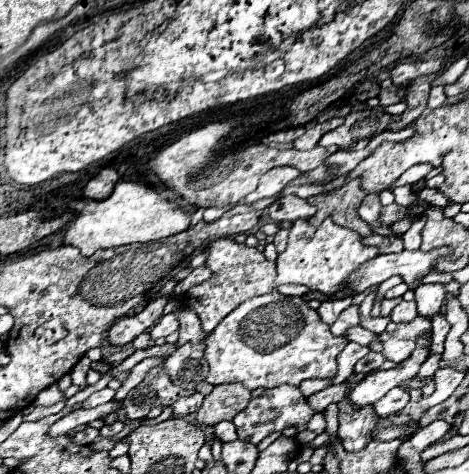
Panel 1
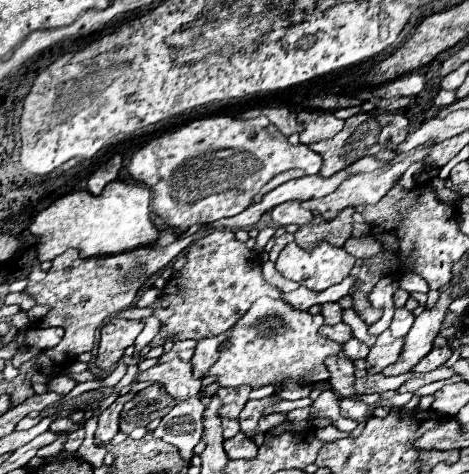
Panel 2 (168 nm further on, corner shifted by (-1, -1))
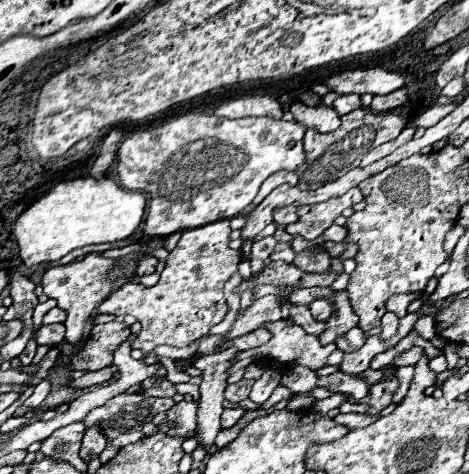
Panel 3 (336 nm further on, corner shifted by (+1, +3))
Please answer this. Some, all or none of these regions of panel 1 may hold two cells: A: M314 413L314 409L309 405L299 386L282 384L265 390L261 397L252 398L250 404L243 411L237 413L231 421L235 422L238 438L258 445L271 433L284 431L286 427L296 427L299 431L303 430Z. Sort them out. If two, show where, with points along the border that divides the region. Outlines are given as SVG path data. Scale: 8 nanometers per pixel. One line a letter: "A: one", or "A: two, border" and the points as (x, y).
A: one

